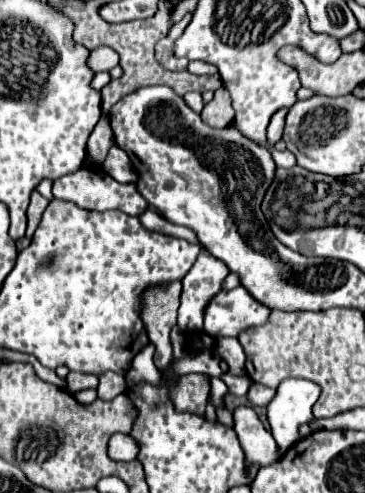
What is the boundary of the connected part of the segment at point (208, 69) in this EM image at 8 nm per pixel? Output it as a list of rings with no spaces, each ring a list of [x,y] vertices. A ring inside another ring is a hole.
[[[190,62],[188,70],[194,72],[194,74],[200,74],[200,76],[204,76],[204,74],[218,74],[218,68],[208,64],[208,62]]]

